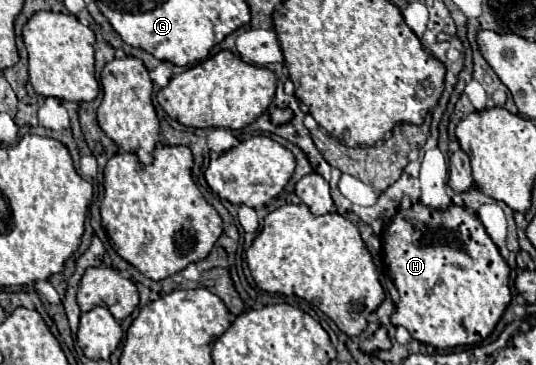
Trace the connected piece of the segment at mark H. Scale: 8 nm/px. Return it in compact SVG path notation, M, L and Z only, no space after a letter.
M414 203L410 209L398 211L386 225L384 253L390 259L394 285L400 295L400 301L390 319L394 325L406 327L412 339L424 345L434 345L436 349L476 345L494 331L496 323L510 303L510 269L506 261L502 259L498 247L488 237L478 217L454 203L450 203L450 207L444 211L428 209L422 203Z

